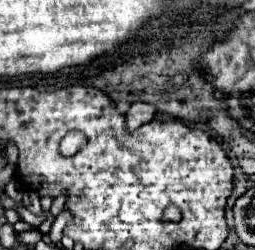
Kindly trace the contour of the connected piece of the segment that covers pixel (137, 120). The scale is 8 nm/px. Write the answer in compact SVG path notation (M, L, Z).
M134 102L130 112L126 114L126 126L128 130L136 130L140 128L142 124L148 124L156 114L156 108L152 104L146 104L146 102Z

